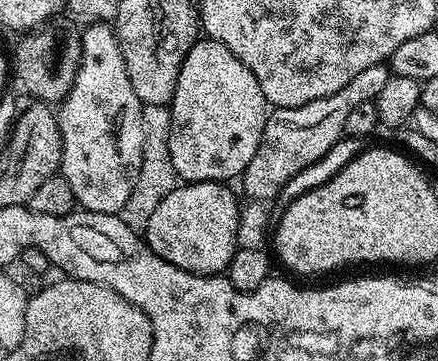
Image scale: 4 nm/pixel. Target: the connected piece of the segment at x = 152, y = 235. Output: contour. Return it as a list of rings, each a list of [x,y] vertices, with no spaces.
[[[210,181],[177,185],[156,206],[142,232],[142,238],[148,244],[148,248],[158,257],[170,261],[170,265],[178,269],[186,269],[195,275],[218,275],[227,272],[238,248],[236,238],[242,206],[241,200],[236,200],[236,195],[230,188],[231,186]]]

